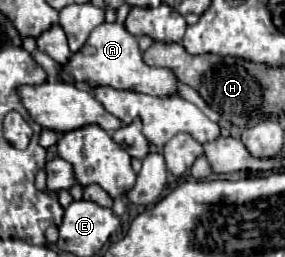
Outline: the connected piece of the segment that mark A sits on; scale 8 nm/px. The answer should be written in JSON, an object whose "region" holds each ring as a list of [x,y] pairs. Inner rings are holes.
{"region":[[[104,22],[94,28],[82,50],[74,52],[66,64],[60,64],[60,80],[68,84],[86,84],[88,88],[110,86],[116,90],[130,90],[150,96],[170,96],[176,92],[176,78],[168,68],[152,68],[142,60],[142,52],[138,50],[138,40],[118,22]]]}

